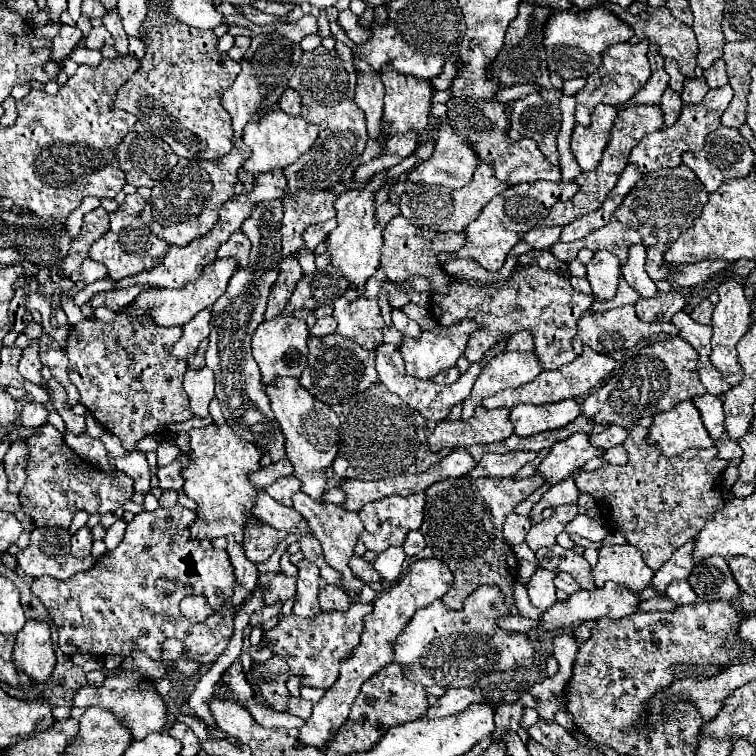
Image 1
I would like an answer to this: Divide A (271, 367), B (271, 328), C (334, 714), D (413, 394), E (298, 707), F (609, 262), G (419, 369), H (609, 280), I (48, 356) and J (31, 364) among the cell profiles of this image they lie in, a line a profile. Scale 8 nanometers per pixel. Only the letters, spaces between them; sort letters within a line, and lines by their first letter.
A B
C
D
E
F H
G
I
J

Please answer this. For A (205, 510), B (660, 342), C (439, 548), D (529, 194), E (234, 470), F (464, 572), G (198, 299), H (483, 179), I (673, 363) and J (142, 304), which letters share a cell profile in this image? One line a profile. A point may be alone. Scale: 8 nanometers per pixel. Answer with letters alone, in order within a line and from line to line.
A E
B I
C F
D
G J
H

